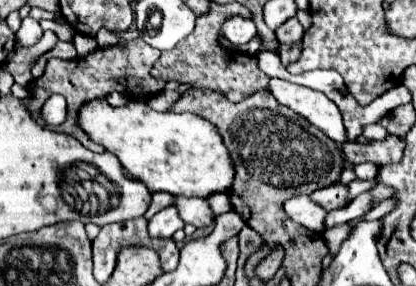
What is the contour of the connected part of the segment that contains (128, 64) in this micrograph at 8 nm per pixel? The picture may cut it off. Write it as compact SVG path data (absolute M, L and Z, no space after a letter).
M133 39L133 41L127 41L125 49L121 49L119 45L113 45L113 47L97 47L93 53L89 53L87 57L75 57L71 61L63 61L63 59L49 59L47 63L47 69L45 69L45 75L37 81L31 81L29 83L29 91L31 95L27 99L23 99L27 105L31 105L31 111L35 117L39 117L39 111L41 111L41 105L45 103L47 97L59 93L67 99L67 119L53 127L55 131L61 131L61 133L67 133L67 135L75 135L75 139L81 141L83 147L87 147L89 151L105 151L101 145L93 143L89 139L89 135L77 125L77 117L79 117L79 109L81 105L85 105L87 101L93 101L93 99L103 99L111 93L121 93L123 97L135 101L135 99L149 99L157 93L163 91L165 87L165 81L163 79L155 79L151 77L151 67L157 59L159 51L149 47L143 39Z

